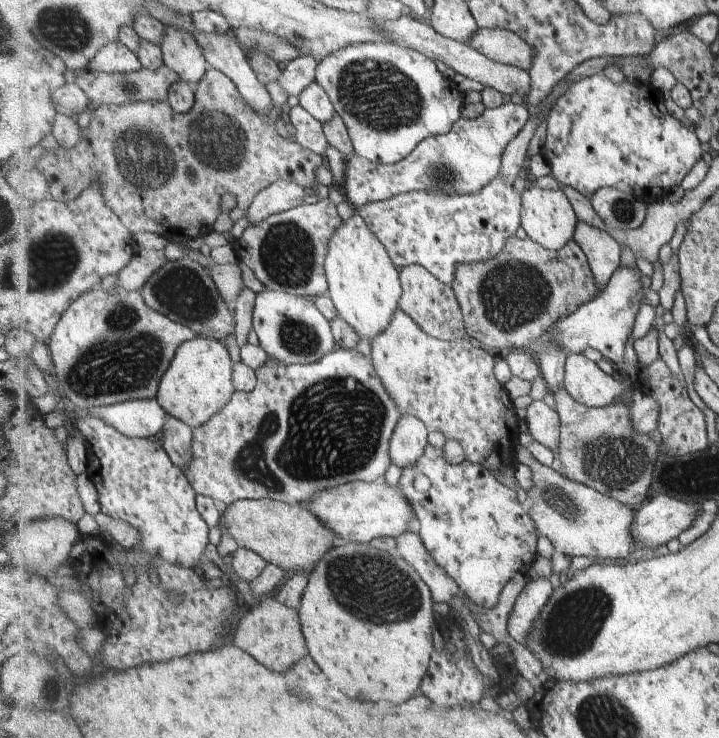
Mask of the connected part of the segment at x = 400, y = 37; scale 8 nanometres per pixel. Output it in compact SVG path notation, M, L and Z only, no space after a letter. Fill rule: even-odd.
M405 14L399 20L377 20L379 21L381 30L385 34L389 34L393 42L402 43L411 49L421 51L421 54L426 54L433 60L441 60L447 66L452 67L454 71L480 82L485 87L493 87L495 90L501 92L501 94L509 96L517 93L523 98L528 97L529 92L533 90L530 71L519 66L495 62L487 58L485 54L481 54L481 51L475 50L472 46L439 34L427 19L418 18L415 15L407 16Z

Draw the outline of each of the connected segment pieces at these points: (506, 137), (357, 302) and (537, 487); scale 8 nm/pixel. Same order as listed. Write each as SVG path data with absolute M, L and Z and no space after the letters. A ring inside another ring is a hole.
M509 102L499 108L487 108L475 119L461 117L449 134L426 138L407 158L395 164L380 165L353 154L347 158L342 191L356 210L369 202L388 201L408 192L477 194L497 178L505 149L524 129L529 118L526 103Z
M357 211L351 218L342 221L341 226L335 230L335 234L331 237L328 257L325 262L325 272L330 286L328 294L338 308L340 316L357 330L361 339L366 339L370 343L373 338L388 329L395 313L400 308L404 290L400 272L395 266L396 263L388 253L388 248L380 238L377 238L377 234L373 234L368 222L365 222L365 219Z
M557 465L554 466L539 466L539 470L535 470L535 483L527 490L527 495L533 502L533 506L529 510L531 520L535 523L535 529L540 536L549 538L555 546L555 552L553 554L553 570L562 571L566 573L566 570L571 564L571 558L584 556L589 558L592 556L595 558L607 558L607 560L619 560L619 558L629 558L635 549L639 548L637 540L633 538L633 520L636 517L636 511L622 503L620 500L613 498L612 496L603 494L590 486L575 482L559 471Z

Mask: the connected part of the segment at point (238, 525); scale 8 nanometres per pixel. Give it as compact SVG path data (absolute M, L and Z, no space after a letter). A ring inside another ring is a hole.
M247 499L233 502L226 506L223 510L224 517L221 516L220 527L223 525L227 528L226 532L229 536L233 536L237 540L240 547L253 550L262 556L269 566L279 566L287 572L296 570L298 572L308 573L313 570L316 563L324 557L324 555L333 547L339 546L340 539L333 530L329 530L307 505L291 504L281 501L265 499Z

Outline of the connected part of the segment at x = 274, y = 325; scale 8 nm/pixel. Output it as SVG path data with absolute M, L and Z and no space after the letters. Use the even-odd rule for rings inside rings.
M265 287L257 296L253 326L263 350L270 358L287 365L313 364L338 348L331 321L317 308L312 298Z

